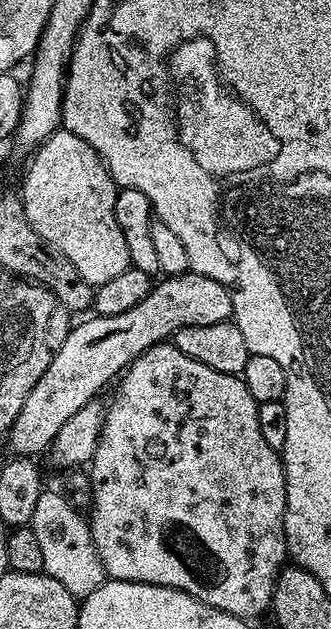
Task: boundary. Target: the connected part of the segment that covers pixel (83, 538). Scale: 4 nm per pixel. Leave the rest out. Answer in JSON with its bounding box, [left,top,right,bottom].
[29,488,108,600]

